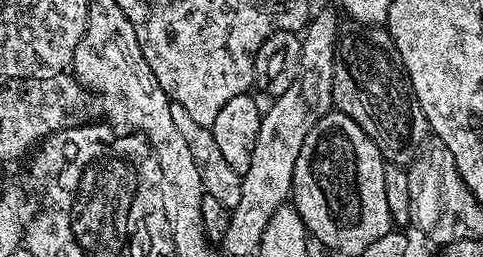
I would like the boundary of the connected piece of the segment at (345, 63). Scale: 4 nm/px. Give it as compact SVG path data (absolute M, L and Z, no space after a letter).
M348 25L339 32L334 53L334 81L332 82L332 106L350 117L374 141L380 155L392 165L407 165L412 162L421 143L428 138L430 128L418 105L412 83L404 72L402 57L394 45L392 35L380 25Z

